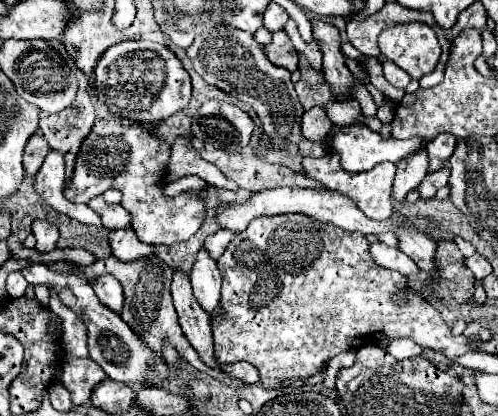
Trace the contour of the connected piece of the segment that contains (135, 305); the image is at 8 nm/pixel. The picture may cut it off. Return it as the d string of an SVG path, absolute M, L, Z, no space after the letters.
M153 255L135 259L135 261L119 261L117 257L107 257L107 259L99 259L91 267L81 267L81 269L87 275L109 273L117 277L117 281L123 285L123 291L125 291L125 307L121 311L121 319L129 323L129 327L133 327L133 331L137 331L149 343L149 347L153 347L159 355L161 355L163 339L169 339L171 343L175 343L177 349L181 349L183 343L185 345L189 343L179 327L177 311L173 307L173 297L171 297L173 271L169 269L167 263L159 261Z

